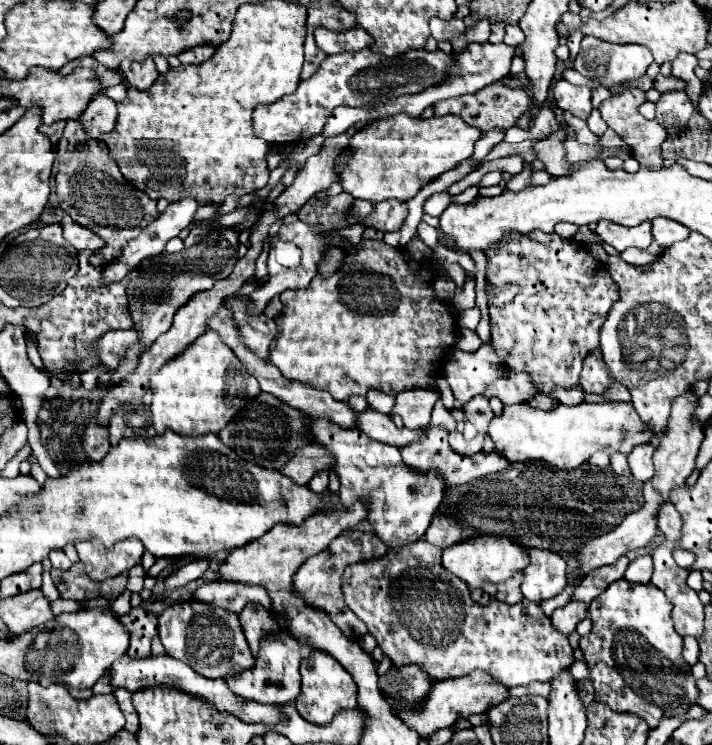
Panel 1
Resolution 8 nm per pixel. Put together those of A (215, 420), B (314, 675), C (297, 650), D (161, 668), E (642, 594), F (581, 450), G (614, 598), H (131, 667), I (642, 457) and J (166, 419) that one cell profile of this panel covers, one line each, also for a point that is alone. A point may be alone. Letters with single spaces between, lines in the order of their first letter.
A J
B
C
D H
E G
F
I

